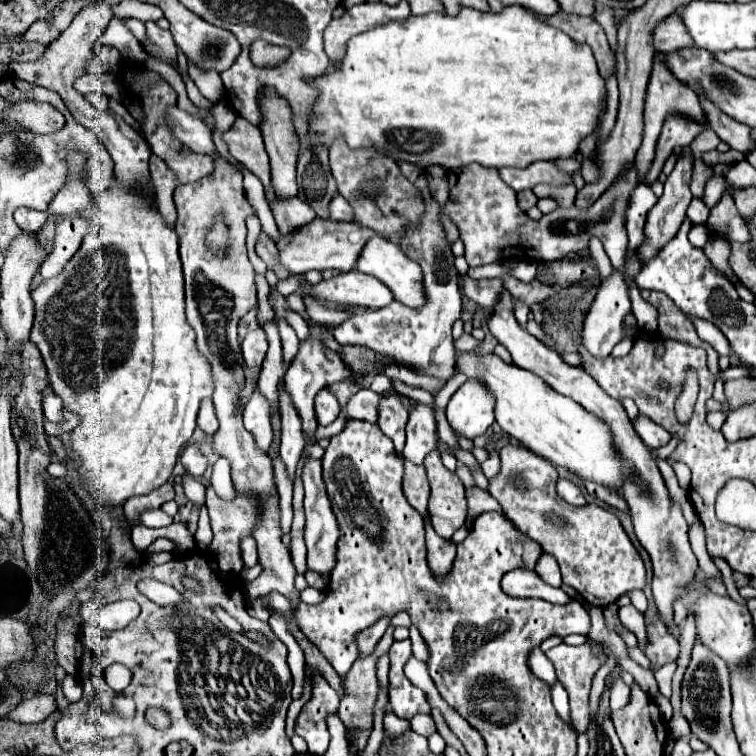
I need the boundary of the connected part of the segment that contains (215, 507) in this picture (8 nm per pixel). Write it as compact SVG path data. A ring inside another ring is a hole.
M208 485L206 487L206 505L208 505L208 511L210 511L210 523L212 523L212 531L214 531L214 539L210 543L210 553L214 553L218 567L222 571L240 573L242 567L244 567L242 557L240 557L240 539L244 535L252 535L252 527L258 519L256 501L248 495L236 495L234 501L222 501L214 493L212 485Z

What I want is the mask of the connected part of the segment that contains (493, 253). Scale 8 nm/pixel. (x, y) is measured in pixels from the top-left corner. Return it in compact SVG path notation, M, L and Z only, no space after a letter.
M468 165L460 169L458 177L456 173L450 175L450 195L448 201L444 203L444 213L460 231L460 239L466 245L464 257L470 267L482 267L488 263L520 259L520 257L534 261L542 261L542 259L556 261L566 257L568 253L586 249L590 235L596 235L604 243L612 267L616 271L624 271L624 257L628 245L628 237L624 233L624 211L630 193L636 185L638 185L638 175L636 169L632 169L618 183L614 183L604 195L600 195L600 199L586 211L556 209L548 215L542 215L542 219L534 221L524 211L520 211L520 207L516 205L516 191L500 179L498 169Z

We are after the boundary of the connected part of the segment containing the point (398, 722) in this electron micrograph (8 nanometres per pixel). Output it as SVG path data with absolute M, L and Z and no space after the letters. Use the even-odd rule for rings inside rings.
M394 713L386 715L386 721L384 721L384 733L392 733L396 737L396 733L404 733L406 729L410 729L410 723L406 719L400 719L396 717Z

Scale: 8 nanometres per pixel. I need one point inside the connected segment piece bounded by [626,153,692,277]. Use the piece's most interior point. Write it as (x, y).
(664, 220)

